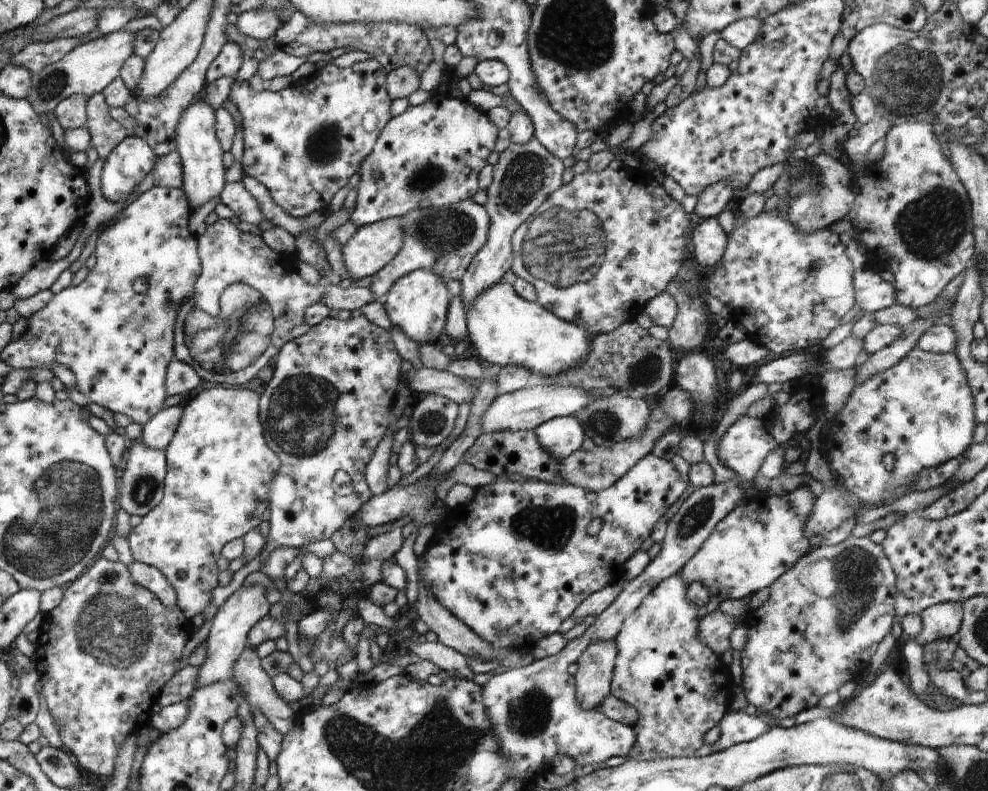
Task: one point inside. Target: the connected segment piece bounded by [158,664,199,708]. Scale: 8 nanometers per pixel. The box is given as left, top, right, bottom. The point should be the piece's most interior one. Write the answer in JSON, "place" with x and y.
{"place":[183,683]}

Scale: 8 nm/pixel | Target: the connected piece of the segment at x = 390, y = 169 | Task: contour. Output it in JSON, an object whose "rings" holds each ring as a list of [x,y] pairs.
{"rings":[[[431,96],[423,104],[407,107],[386,123],[373,152],[359,168],[361,180],[351,221],[360,228],[384,219],[400,218],[416,207],[448,207],[472,198],[478,190],[478,174],[487,165],[486,158],[494,150],[498,132],[488,116],[465,98],[434,100]]]}

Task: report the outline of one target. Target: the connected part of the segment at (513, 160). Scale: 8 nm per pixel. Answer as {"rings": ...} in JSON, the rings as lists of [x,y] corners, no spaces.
{"rings":[[[535,136],[525,143],[515,143],[511,140],[509,146],[499,155],[498,162],[493,166],[493,182],[485,187],[487,200],[483,207],[492,221],[488,238],[485,246],[469,264],[464,278],[459,280],[460,295],[466,310],[474,299],[502,280],[504,273],[512,268],[512,234],[556,188],[560,188],[562,172],[566,168],[560,158],[554,156]]]}

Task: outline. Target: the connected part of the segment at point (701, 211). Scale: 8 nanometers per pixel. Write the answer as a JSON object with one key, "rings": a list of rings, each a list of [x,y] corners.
{"rings":[[[718,181],[704,188],[697,196],[694,211],[700,218],[714,218],[726,208],[726,204],[734,198],[733,188],[729,181]]]}

